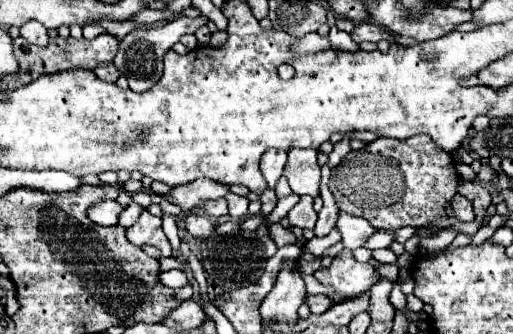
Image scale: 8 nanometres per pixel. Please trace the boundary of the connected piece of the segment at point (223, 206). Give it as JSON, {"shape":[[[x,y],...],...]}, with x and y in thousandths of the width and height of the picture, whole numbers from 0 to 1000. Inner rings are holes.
{"shape":[[[439,596],[404,602],[404,608],[400,608],[400,638],[404,638],[404,644],[415,644],[415,650],[442,644],[442,602],[439,602]]]}

